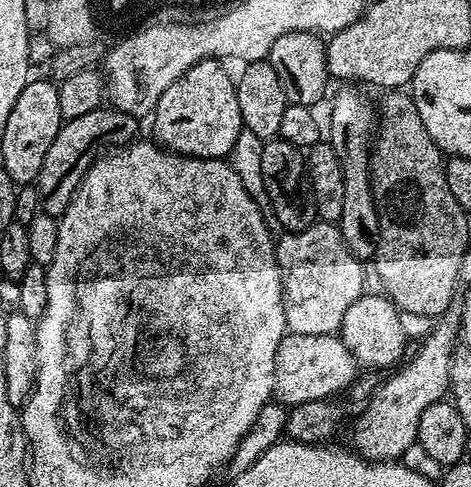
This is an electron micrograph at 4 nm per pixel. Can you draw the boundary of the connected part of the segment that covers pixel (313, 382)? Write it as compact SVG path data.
M289 331L276 351L274 392L288 406L335 397L335 392L348 390L357 376L356 357L336 334L298 334Z

